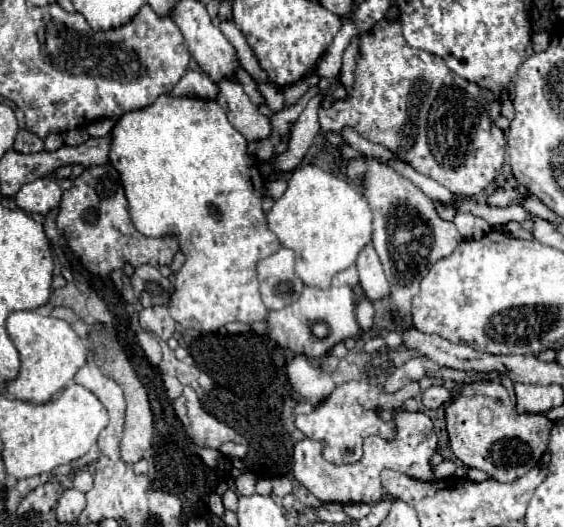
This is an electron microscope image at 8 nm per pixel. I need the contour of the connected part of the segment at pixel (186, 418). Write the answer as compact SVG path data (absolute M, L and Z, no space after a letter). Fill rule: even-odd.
M186 386L182 396L174 400L174 410L176 410L176 416L180 418L180 422L186 431L186 434L190 436L190 440L196 444L196 438L202 438L198 444L200 446L208 446L208 448L218 448L224 440L218 440L218 438L234 438L236 432L218 422L214 416L210 416L202 406L200 406L200 400L194 392L194 388Z

